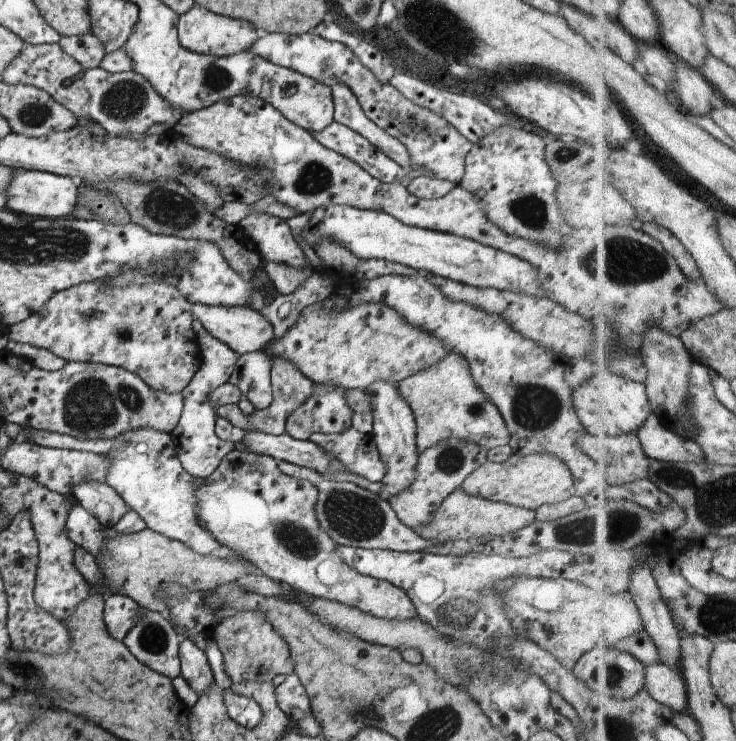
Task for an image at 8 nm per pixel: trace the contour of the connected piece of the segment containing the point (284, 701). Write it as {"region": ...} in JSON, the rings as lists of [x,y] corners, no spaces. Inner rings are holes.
{"region":[[[296,673],[277,680],[274,694],[278,707],[293,725],[311,711],[309,696]]]}

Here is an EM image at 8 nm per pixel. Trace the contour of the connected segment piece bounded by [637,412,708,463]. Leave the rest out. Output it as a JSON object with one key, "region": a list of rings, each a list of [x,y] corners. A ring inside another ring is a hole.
{"region":[[[654,412],[644,428],[637,432],[646,448],[646,453],[658,461],[707,462],[708,456],[696,439],[686,439],[672,432]]]}

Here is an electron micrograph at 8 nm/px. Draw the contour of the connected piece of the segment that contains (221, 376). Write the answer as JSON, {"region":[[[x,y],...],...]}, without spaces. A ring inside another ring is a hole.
{"region":[[[193,320],[192,326],[195,339],[201,351],[201,368],[190,380],[190,384],[182,390],[184,396],[183,412],[173,431],[172,442],[182,468],[192,477],[205,479],[212,476],[214,470],[220,466],[220,462],[234,449],[231,441],[220,440],[215,434],[215,421],[217,412],[214,412],[210,404],[210,394],[220,388],[227,381],[238,386],[243,396],[254,406],[255,410],[265,409],[272,404],[271,368],[272,356],[265,350],[254,351],[238,355],[224,342],[214,338],[210,332],[197,320]]]}

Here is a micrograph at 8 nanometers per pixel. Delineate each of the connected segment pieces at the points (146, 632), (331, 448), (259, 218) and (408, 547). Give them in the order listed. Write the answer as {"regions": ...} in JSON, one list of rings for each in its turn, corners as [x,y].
{"regions":[[[[143,609],[140,620],[126,634],[122,642],[141,664],[148,666],[152,671],[158,672],[170,680],[181,676],[179,652],[182,637],[177,633],[175,626],[168,620],[167,616],[159,612],[152,612],[149,609]]],[[[353,427],[342,434],[312,434],[308,438],[324,452],[334,456],[344,470],[358,474],[372,483],[381,483],[386,476],[386,464],[371,436]]],[[[250,214],[238,224],[256,246],[263,260],[292,268],[308,266],[308,259],[291,234],[288,224],[270,214]]],[[[322,480],[318,484],[318,502],[314,506],[320,528],[337,544],[362,549],[387,549],[398,552],[421,552],[434,546],[434,540],[424,540],[411,527],[405,526],[390,508],[386,498],[360,488],[353,481]]]]}

